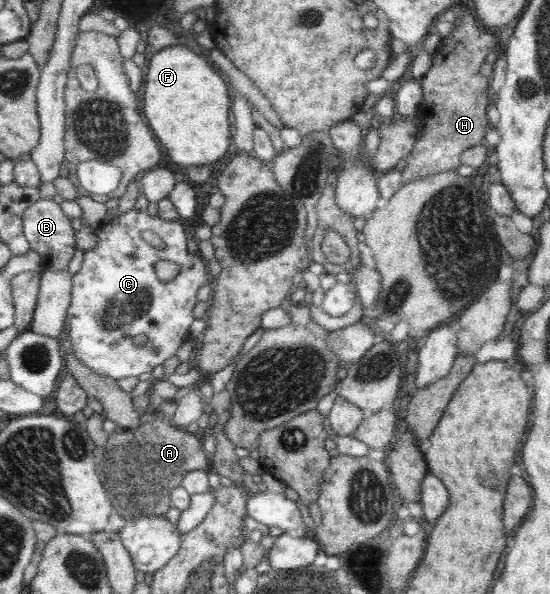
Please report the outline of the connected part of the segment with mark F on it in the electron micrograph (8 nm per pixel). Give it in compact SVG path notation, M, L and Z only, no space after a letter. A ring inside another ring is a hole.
M180 44L172 45L169 47L164 47L160 49L155 55L153 55L148 60L148 66L144 70L147 73L147 77L145 77L145 82L143 82L145 86L145 93L143 93L143 113L147 116L147 121L149 121L149 127L153 129L152 133L155 133L156 140L159 141L159 144L162 148L167 149L168 156L171 158L173 163L177 163L177 165L187 165L189 166L203 166L203 165L213 165L216 161L219 161L227 150L229 149L230 143L229 140L232 138L231 131L229 130L229 111L233 101L233 93L229 93L231 91L228 82L226 79L219 73L216 68L213 67L203 56L194 53L191 49L187 48L187 46L182 46Z

